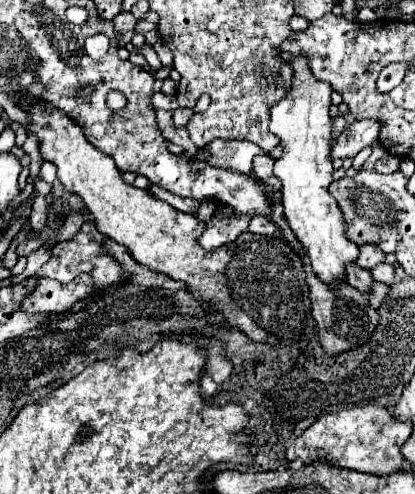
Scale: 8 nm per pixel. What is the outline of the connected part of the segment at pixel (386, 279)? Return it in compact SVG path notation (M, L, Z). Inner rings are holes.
M378 264L376 268L372 268L372 276L376 282L390 286L394 282L394 266L392 264Z

